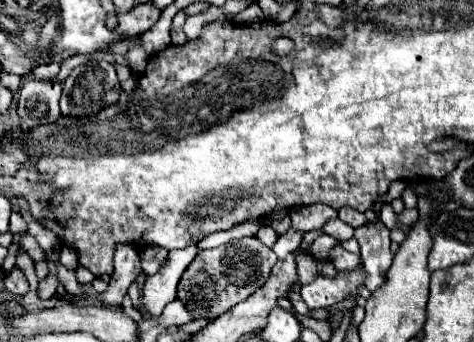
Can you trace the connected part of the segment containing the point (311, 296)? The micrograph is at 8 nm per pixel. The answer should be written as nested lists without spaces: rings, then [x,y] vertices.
[[[355,268],[349,274],[337,274],[335,278],[317,276],[315,282],[301,286],[301,298],[311,310],[333,306],[341,302],[347,294],[357,294],[357,286],[363,282],[365,282],[365,272],[359,268]]]

